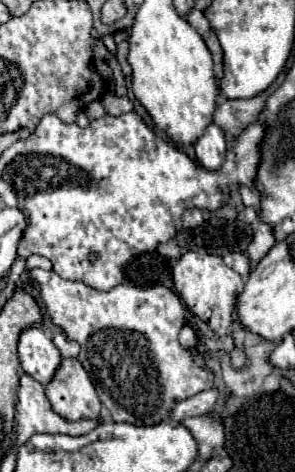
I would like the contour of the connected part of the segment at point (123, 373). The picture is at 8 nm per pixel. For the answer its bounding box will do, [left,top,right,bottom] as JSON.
[31,269,213,425]

